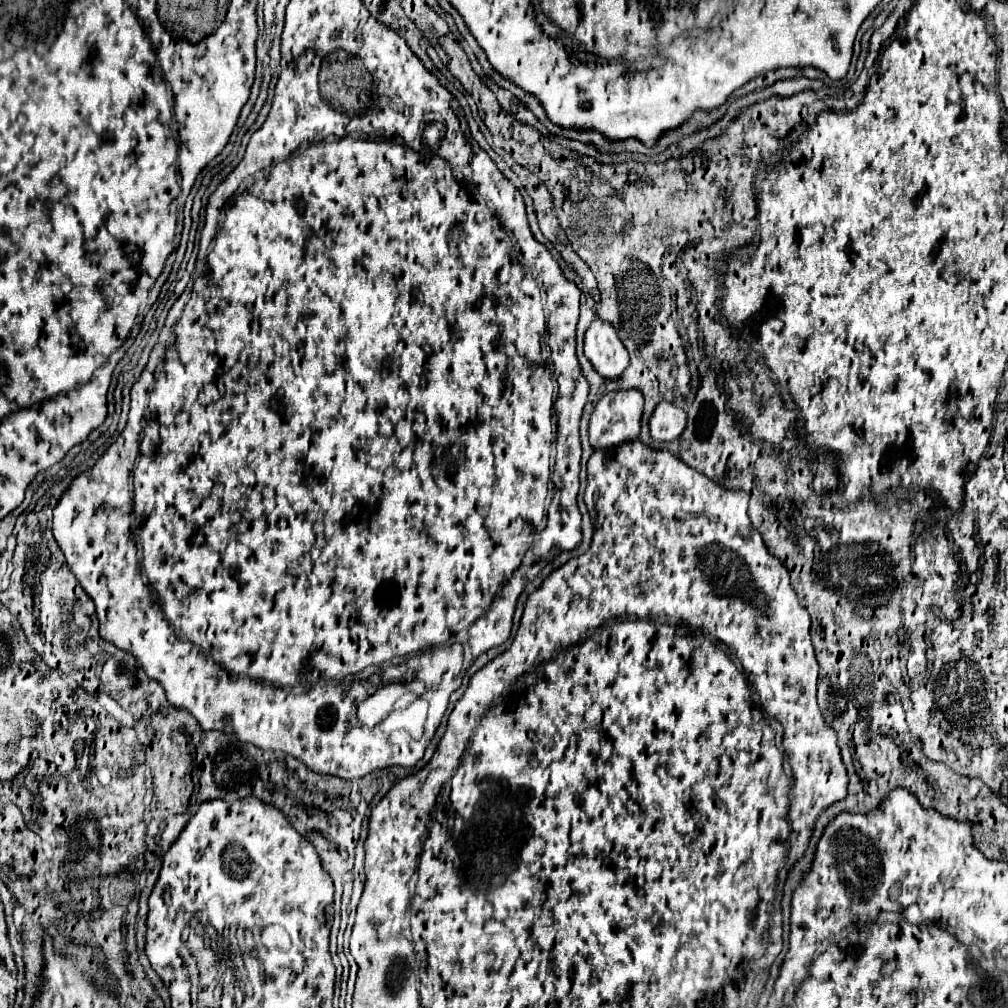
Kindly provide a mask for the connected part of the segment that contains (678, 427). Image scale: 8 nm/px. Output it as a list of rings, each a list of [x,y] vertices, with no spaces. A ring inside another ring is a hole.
[[[660,402],[648,422],[650,438],[656,442],[670,442],[680,438],[686,426],[686,412],[672,402]]]

